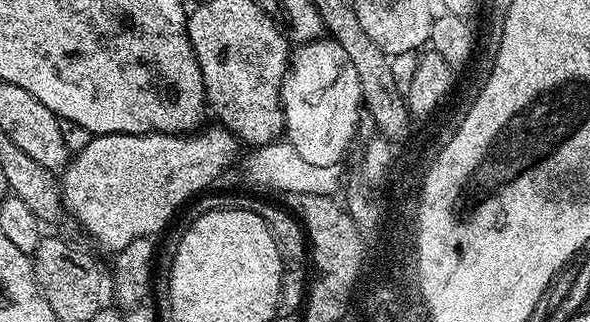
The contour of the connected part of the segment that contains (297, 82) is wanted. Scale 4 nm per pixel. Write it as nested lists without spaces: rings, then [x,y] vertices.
[[[310,40],[290,53],[287,77],[281,88],[281,102],[285,140],[301,154],[301,158],[310,165],[342,165],[343,155],[359,128],[363,95],[357,69],[335,40]]]

